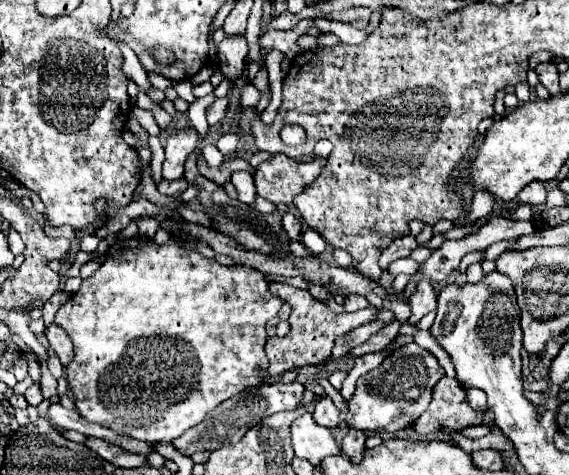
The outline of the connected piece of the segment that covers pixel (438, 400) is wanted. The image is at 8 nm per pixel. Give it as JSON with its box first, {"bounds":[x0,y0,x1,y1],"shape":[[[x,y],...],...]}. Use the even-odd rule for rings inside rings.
{"bounds":[416,377,484,433],"shape":[[[444,377],[436,383],[428,409],[418,417],[416,431],[436,433],[436,429],[442,425],[450,427],[452,431],[460,431],[480,425],[482,419],[484,411],[474,411],[470,407],[466,399],[466,389],[460,385],[460,381]]]}

